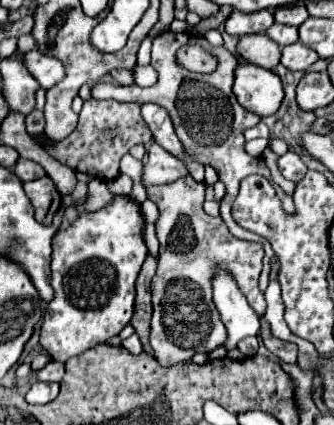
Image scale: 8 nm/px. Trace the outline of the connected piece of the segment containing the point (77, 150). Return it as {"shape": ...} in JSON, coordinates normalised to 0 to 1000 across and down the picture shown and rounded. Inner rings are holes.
{"shape":[[[257,235],[240,259],[240,282],[228,306],[180,329],[162,334],[162,348],[144,358],[174,372],[186,386],[210,391],[222,405],[269,409],[293,424],[329,428],[359,409],[359,372],[407,339],[437,339],[455,329],[449,301],[425,287],[419,249],[413,245],[371,245],[347,235]]]}

